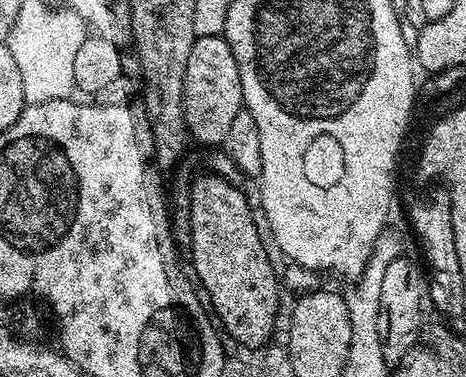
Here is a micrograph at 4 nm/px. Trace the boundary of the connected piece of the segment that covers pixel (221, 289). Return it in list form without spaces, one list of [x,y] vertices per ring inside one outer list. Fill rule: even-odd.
[[[203,175],[189,187],[189,218],[193,229],[193,257],[189,263],[195,266],[194,278],[197,283],[209,291],[210,310],[214,318],[221,327],[223,322],[222,330],[225,335],[227,330],[228,340],[236,339],[243,347],[266,348],[272,342],[270,339],[275,331],[275,318],[279,315],[280,280],[267,256],[244,192],[238,186],[235,188],[233,184],[226,183],[219,175]]]

